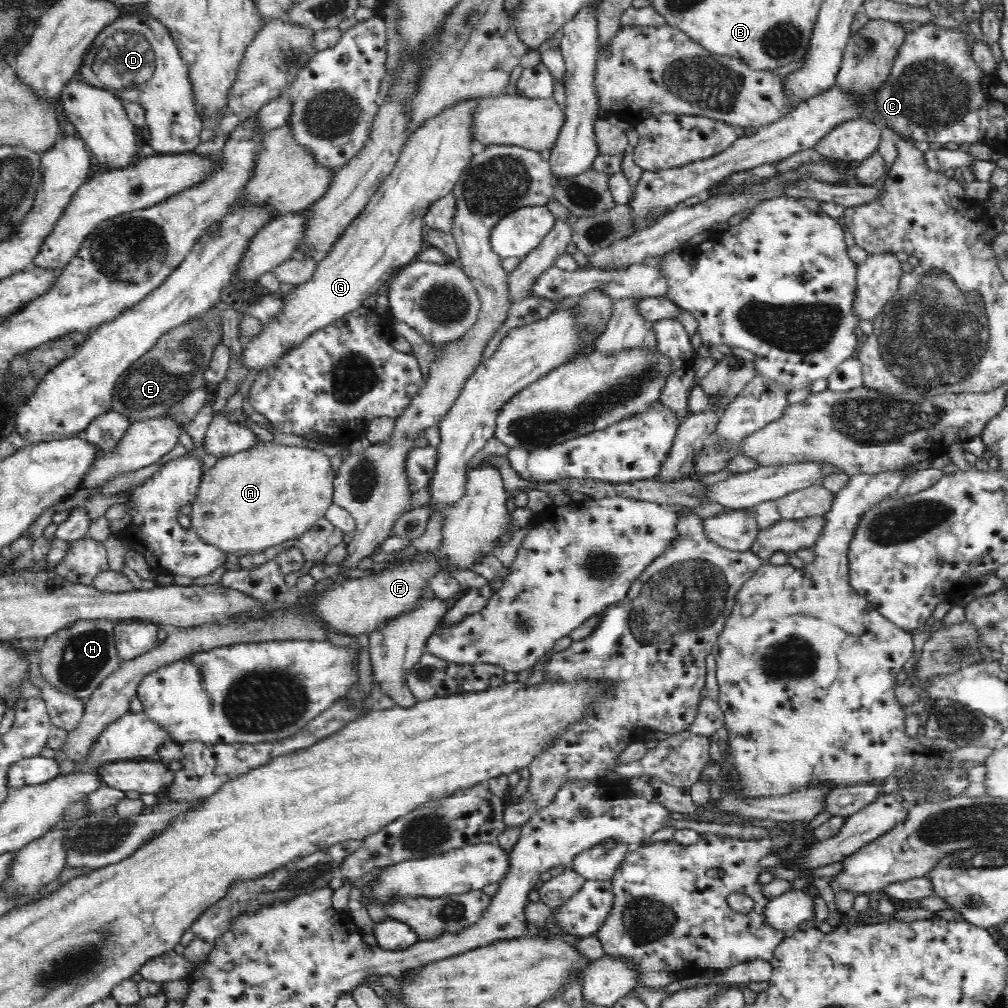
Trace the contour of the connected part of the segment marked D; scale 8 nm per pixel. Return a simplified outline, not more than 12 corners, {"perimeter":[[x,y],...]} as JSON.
{"perimeter":[[151,14],[118,16],[76,76],[140,104],[156,155],[195,151],[188,65]]}

